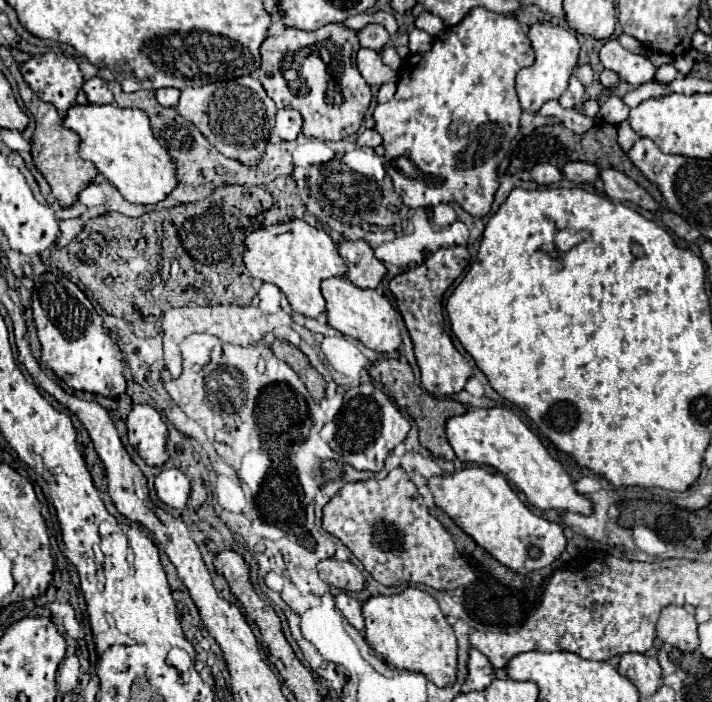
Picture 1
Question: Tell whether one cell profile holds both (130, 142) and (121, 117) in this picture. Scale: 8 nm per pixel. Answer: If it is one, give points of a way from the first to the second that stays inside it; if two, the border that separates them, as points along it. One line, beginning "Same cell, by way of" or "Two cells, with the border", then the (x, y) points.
Same cell, by way of (128, 124)

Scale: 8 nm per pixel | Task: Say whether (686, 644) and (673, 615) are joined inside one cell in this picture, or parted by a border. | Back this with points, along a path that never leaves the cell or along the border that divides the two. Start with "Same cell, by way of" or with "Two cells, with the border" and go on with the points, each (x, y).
Same cell, by way of (681, 631)

